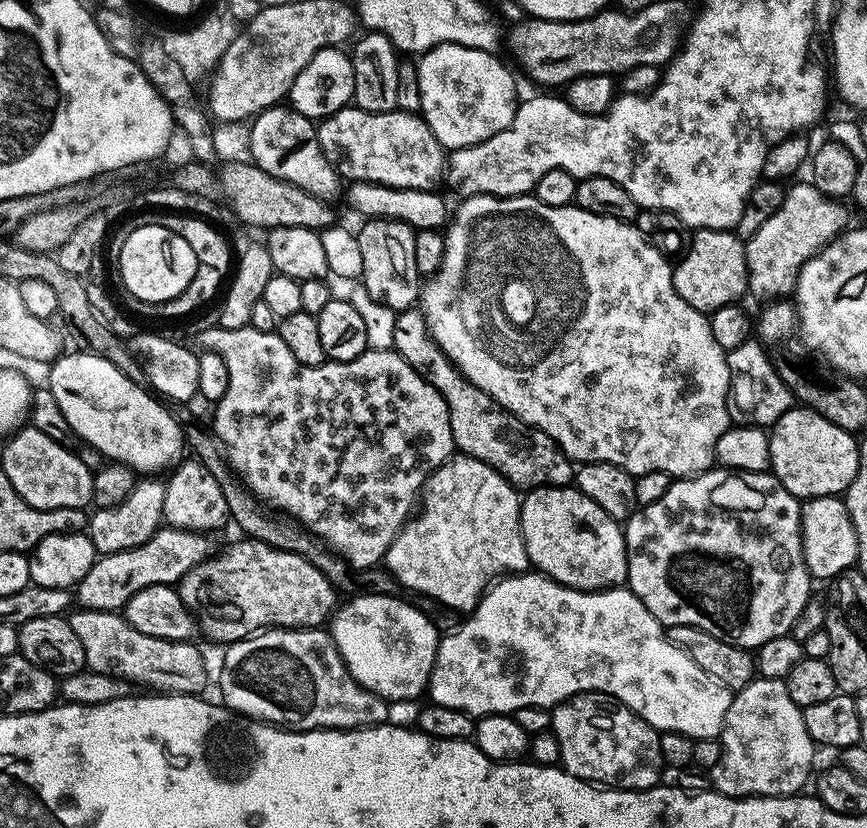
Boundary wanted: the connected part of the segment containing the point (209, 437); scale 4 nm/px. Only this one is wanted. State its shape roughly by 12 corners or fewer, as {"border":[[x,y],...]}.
{"border":[[187,425],[187,447],[245,537],[306,558],[337,593],[391,596],[377,566],[358,575],[302,521],[254,496],[216,433]]}

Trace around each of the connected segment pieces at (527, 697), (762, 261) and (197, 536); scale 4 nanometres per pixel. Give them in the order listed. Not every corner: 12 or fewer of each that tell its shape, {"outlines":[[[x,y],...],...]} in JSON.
{"outlines":[[[497,579],[441,639],[470,717],[605,692],[714,740],[733,689],[627,587]],[[810,182],[745,243],[748,292],[788,298],[849,223]],[[161,527],[100,556],[80,608],[123,609],[146,586],[179,585],[213,555],[202,532]]]}

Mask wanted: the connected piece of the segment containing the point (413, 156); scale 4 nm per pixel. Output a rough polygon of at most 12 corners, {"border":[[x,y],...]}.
{"border":[[340,108],[316,137],[336,175],[432,190],[446,150],[410,112]]}

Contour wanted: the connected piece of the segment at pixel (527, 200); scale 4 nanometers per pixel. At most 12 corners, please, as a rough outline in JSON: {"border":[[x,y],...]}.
{"border":[[468,196],[429,335],[573,462],[709,471],[732,372],[635,223]]}

